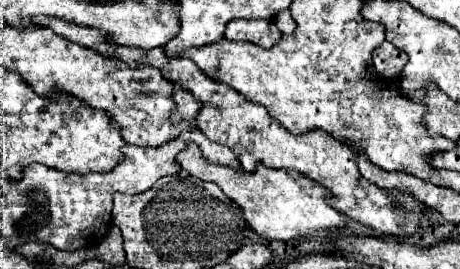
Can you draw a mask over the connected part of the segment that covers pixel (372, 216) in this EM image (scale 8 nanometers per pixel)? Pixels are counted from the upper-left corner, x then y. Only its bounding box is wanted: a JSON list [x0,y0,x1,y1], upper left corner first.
[32,16,430,236]

